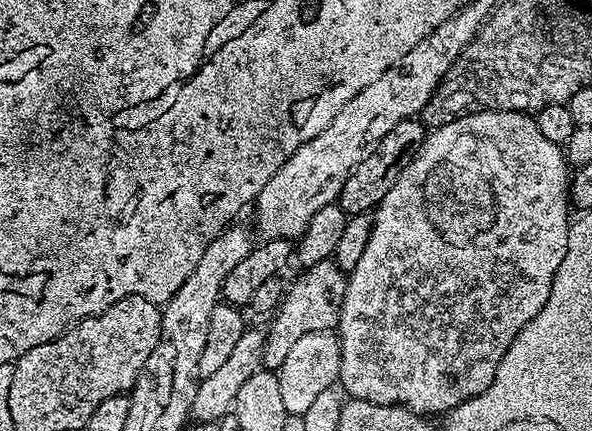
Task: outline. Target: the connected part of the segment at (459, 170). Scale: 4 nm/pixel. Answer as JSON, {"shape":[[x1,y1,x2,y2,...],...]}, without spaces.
{"shape":[[509,111,470,113,453,123,442,125,440,129,430,130,423,138,423,145,419,148,419,154,411,160,409,167,405,167,405,171,401,171,401,175,397,175,397,183,393,183,393,187,389,187,389,195,385,195,385,199,381,199,381,203,375,206,373,210,375,222,373,223,373,231,369,235,369,243,365,246,365,251,361,254,361,260,357,262,357,267,353,267,353,271,347,278,347,290,343,304,339,307,337,326,337,336,341,347,341,371,339,372,338,384,344,394,348,398,365,399,369,403,404,405,406,409,424,415,432,415,431,413,446,415,453,407,457,407,485,392,493,383,493,375,497,375,497,363,501,363,505,351,509,351,509,343,513,343,513,339,517,339,517,335,533,319,533,315,537,315,537,311,541,311,541,307,545,307,545,299,549,299,549,291,553,287,557,267,561,267,561,259,565,259,565,251,567,250,567,236,571,230,567,209,569,210,569,166,567,158,560,145,549,143,549,139,545,139,545,135,541,135,541,130,538,129,534,116,525,113,510,113]]}

